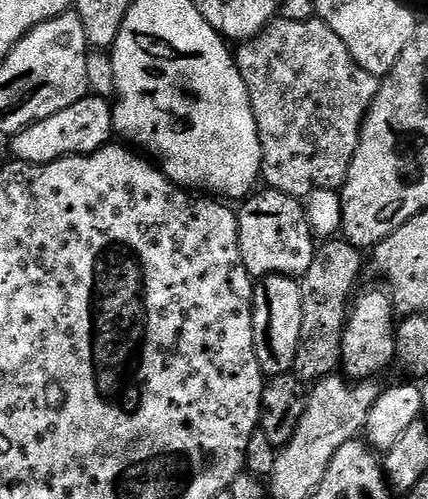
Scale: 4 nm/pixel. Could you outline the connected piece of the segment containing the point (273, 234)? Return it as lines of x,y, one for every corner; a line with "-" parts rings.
264,188
261,194
253,193
241,206
244,207
238,210
238,244
242,264
253,279
266,278
269,274
281,274
297,280
303,278
314,260
318,246
307,226
301,199

